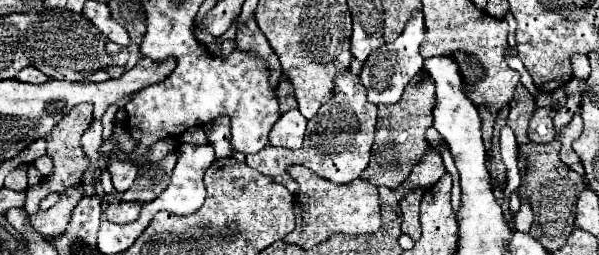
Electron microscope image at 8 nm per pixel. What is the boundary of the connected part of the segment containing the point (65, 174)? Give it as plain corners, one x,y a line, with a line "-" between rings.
78,104
70,110
70,114
66,114
60,124
56,128
52,128
52,132
48,132
46,136
46,142
48,142
48,156
52,158
54,162
54,170
50,176
43,178
37,185
29,186
27,189
26,202
27,210
35,210
36,201
31,202
30,199
37,199
41,201
49,194
57,193
63,194
70,188
70,186
76,186
82,178
82,174
90,168
90,158
84,154
82,146
80,146
80,138
82,134
88,130
88,126
92,124
92,104

